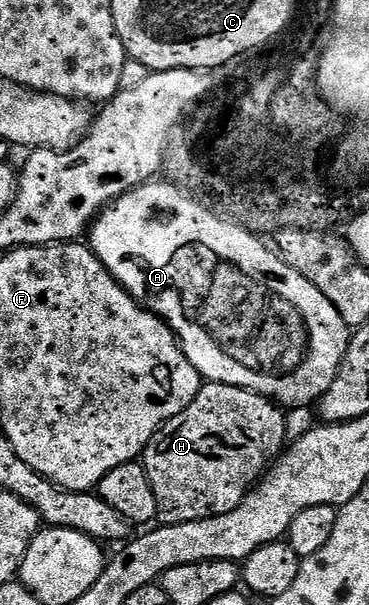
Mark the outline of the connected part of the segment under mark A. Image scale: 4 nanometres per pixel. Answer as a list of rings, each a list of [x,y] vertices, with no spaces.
[[[153,180],[135,186],[111,206],[104,207],[96,215],[96,220],[90,227],[91,234],[90,245],[93,252],[100,257],[100,262],[118,280],[121,288],[127,294],[136,299],[145,310],[152,311],[163,322],[168,323],[168,327],[176,333],[176,341],[179,342],[180,349],[190,360],[190,364],[194,364],[201,379],[241,386],[243,390],[252,390],[255,394],[271,398],[273,402],[284,408],[311,407],[313,404],[319,403],[324,393],[330,388],[334,376],[340,371],[344,354],[348,350],[350,327],[342,320],[338,308],[334,308],[334,304],[330,304],[330,300],[326,300],[326,296],[322,296],[322,292],[318,292],[318,288],[314,288],[314,284],[310,284],[310,280],[306,280],[306,276],[294,272],[294,268],[287,266],[269,243],[268,247],[266,243],[259,242],[252,235],[255,233],[249,227],[240,226],[231,218],[217,214],[215,209],[209,208],[203,201],[197,200],[183,186],[177,186],[175,182]]]

